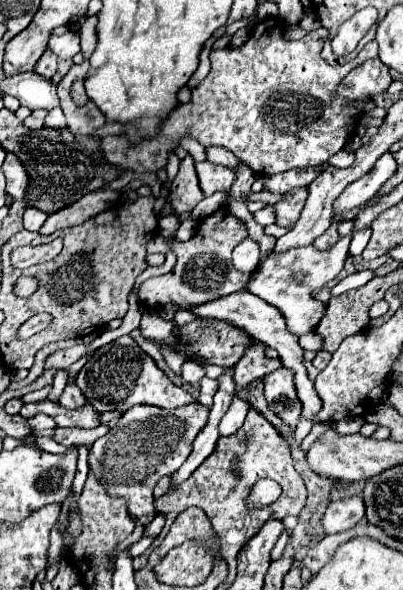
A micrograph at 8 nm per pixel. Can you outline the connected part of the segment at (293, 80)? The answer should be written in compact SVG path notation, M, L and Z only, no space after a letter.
M266 18L254 26L242 46L212 50L210 74L192 92L192 102L180 104L170 114L156 138L136 148L124 136L104 136L98 140L106 164L140 174L158 172L166 168L168 154L178 148L184 136L198 140L204 148L222 146L256 174L264 172L266 176L328 162L356 132L362 110L352 104L370 100L368 96L360 100L342 98L340 106L336 88L356 64L378 58L378 44L374 40L368 42L352 62L334 68L320 56L328 30L318 28L302 40L288 40L286 28L284 20Z

